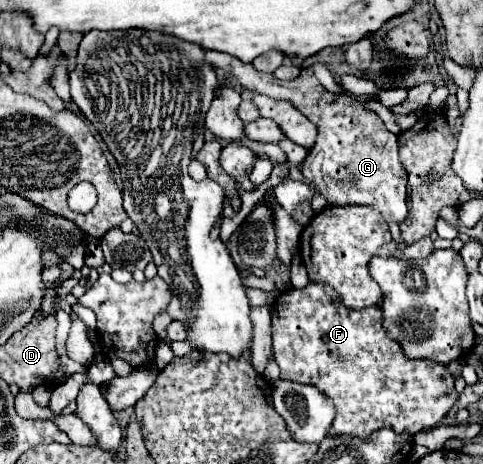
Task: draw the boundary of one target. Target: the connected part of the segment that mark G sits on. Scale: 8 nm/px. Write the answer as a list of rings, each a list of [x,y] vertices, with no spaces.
[[[205,50],[205,58],[211,66],[233,74],[247,90],[293,102],[297,110],[301,110],[307,118],[311,118],[311,122],[319,126],[317,142],[305,158],[301,172],[331,204],[367,204],[379,210],[385,220],[389,220],[389,216],[393,216],[397,222],[405,218],[407,174],[399,160],[399,140],[385,128],[383,120],[375,112],[365,110],[361,102],[349,94],[327,92],[311,68],[301,70],[301,76],[291,82],[283,82],[273,74],[259,72],[251,64],[239,62],[239,58],[231,54]]]

